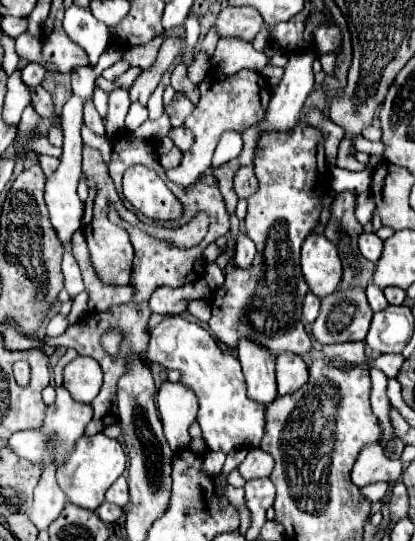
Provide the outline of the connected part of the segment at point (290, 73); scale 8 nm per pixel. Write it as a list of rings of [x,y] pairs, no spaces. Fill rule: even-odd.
[[[308,49],[308,53],[288,55],[284,77],[276,85],[266,115],[260,123],[256,123],[256,127],[268,133],[268,131],[288,131],[298,123],[300,109],[314,85],[314,73],[312,73],[314,59],[316,53],[312,49]]]

